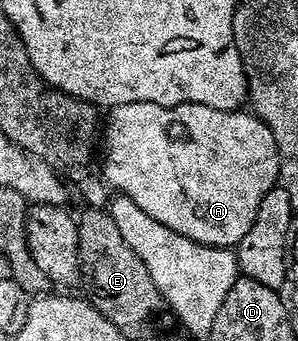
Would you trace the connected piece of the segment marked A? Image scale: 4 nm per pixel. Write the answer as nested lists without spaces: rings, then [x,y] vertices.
[[[129,102],[110,109],[101,136],[101,175],[116,193],[127,196],[149,218],[157,218],[169,230],[198,244],[231,248],[253,226],[261,198],[276,187],[279,179],[279,151],[271,128],[247,110],[226,112],[204,104],[178,104],[166,108],[153,102]]]

